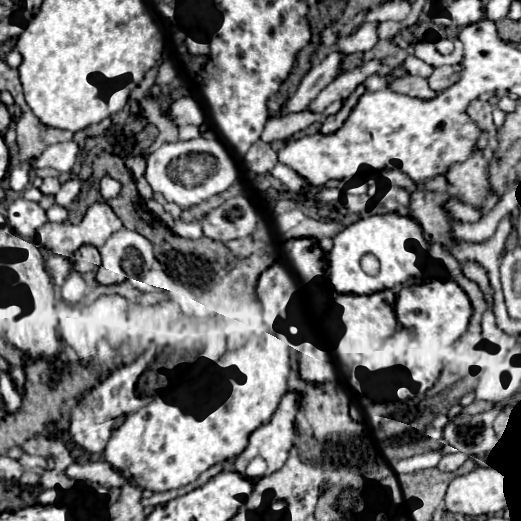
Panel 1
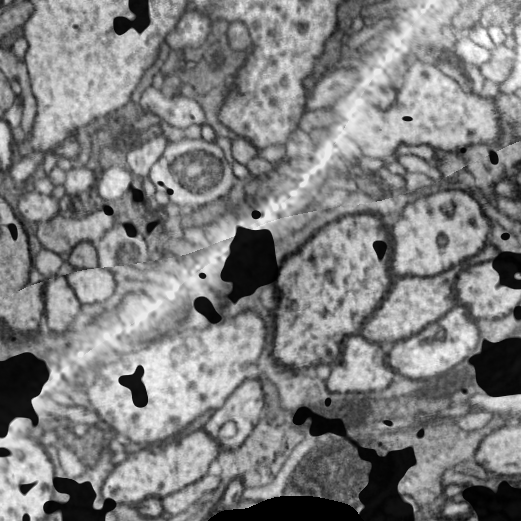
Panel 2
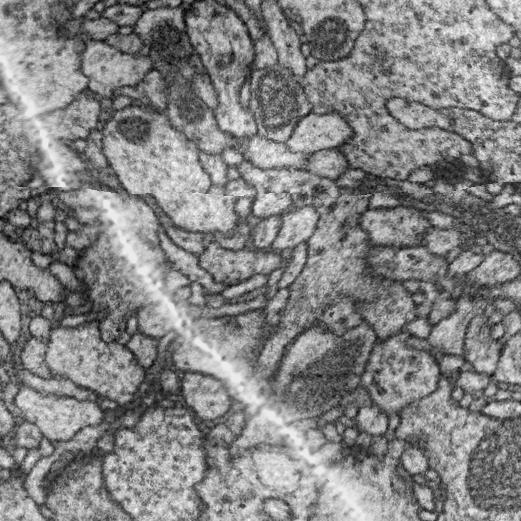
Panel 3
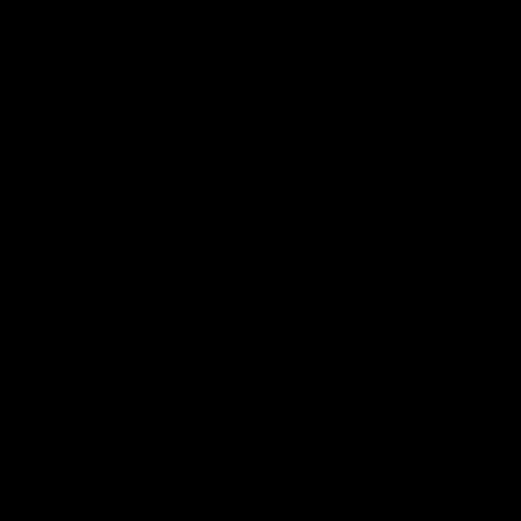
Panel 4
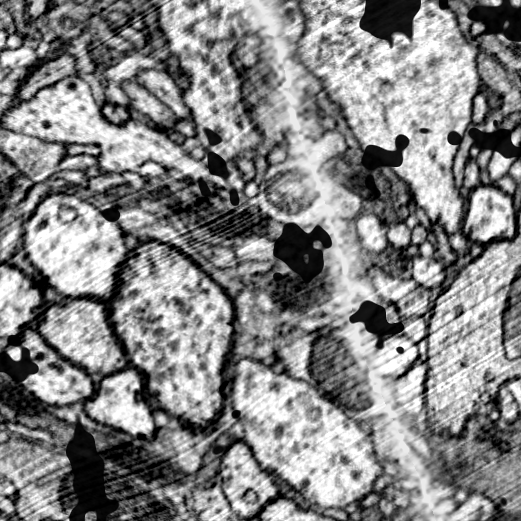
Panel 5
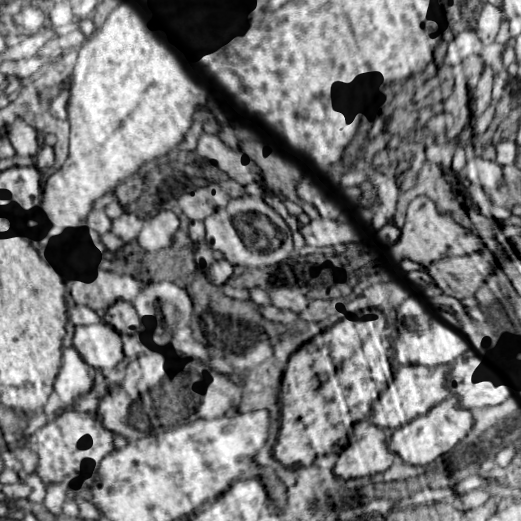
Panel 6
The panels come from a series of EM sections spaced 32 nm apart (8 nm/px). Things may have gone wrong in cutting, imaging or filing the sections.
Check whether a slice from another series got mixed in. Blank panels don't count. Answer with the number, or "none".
3

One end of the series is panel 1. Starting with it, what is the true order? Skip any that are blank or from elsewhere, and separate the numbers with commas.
1, 2, 5, 6

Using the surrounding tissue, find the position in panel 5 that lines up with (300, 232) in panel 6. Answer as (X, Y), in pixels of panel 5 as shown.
(251, 182)

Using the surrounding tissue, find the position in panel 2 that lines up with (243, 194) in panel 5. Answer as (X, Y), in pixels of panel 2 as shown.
(245, 177)

